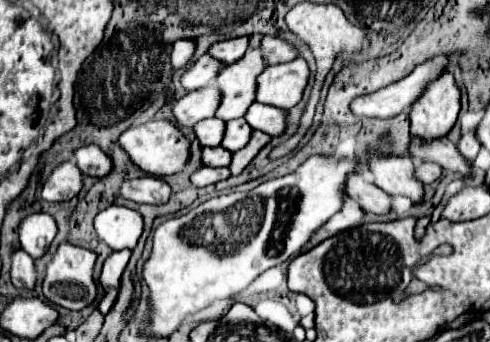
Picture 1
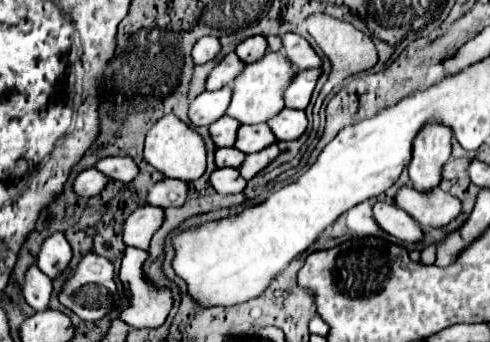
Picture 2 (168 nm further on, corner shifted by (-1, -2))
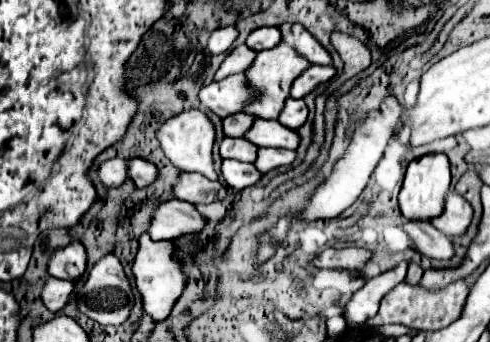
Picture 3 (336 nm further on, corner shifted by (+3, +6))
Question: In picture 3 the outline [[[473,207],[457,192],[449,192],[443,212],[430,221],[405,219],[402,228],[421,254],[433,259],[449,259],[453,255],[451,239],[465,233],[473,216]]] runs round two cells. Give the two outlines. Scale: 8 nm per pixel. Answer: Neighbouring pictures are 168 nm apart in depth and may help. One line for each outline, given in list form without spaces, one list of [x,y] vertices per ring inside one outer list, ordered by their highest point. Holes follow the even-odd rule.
[[[449,192],[444,201],[443,212],[431,217],[430,224],[444,236],[453,239],[465,233],[473,216],[473,207],[457,192]]]
[[[405,219],[402,225],[403,230],[413,240],[415,248],[421,254],[433,259],[449,259],[453,255],[451,239],[436,230],[428,221],[417,219]]]

